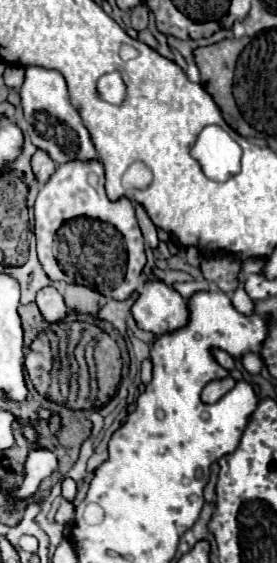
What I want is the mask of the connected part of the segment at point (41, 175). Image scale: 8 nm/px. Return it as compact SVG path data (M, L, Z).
M36 150L36 154L32 156L32 170L34 170L34 176L36 180L42 184L46 184L46 180L54 174L56 170L56 162L44 152L44 150Z

